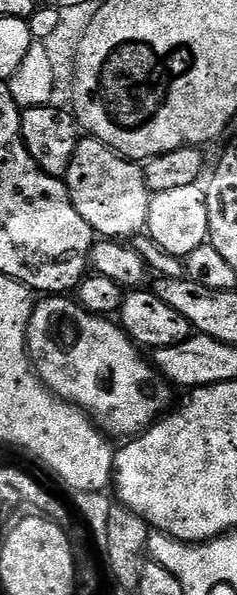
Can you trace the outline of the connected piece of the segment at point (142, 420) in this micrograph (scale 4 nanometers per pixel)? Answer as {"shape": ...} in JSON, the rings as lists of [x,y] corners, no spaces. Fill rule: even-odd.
{"shape":[[[47,296],[36,301],[27,329],[27,351],[31,353],[36,374],[56,396],[78,406],[104,434],[135,436],[146,431],[168,409],[172,387],[150,361],[143,362],[140,347],[131,341],[122,326],[110,317],[91,314],[78,301],[71,299],[70,302],[69,299],[67,296]]]}

